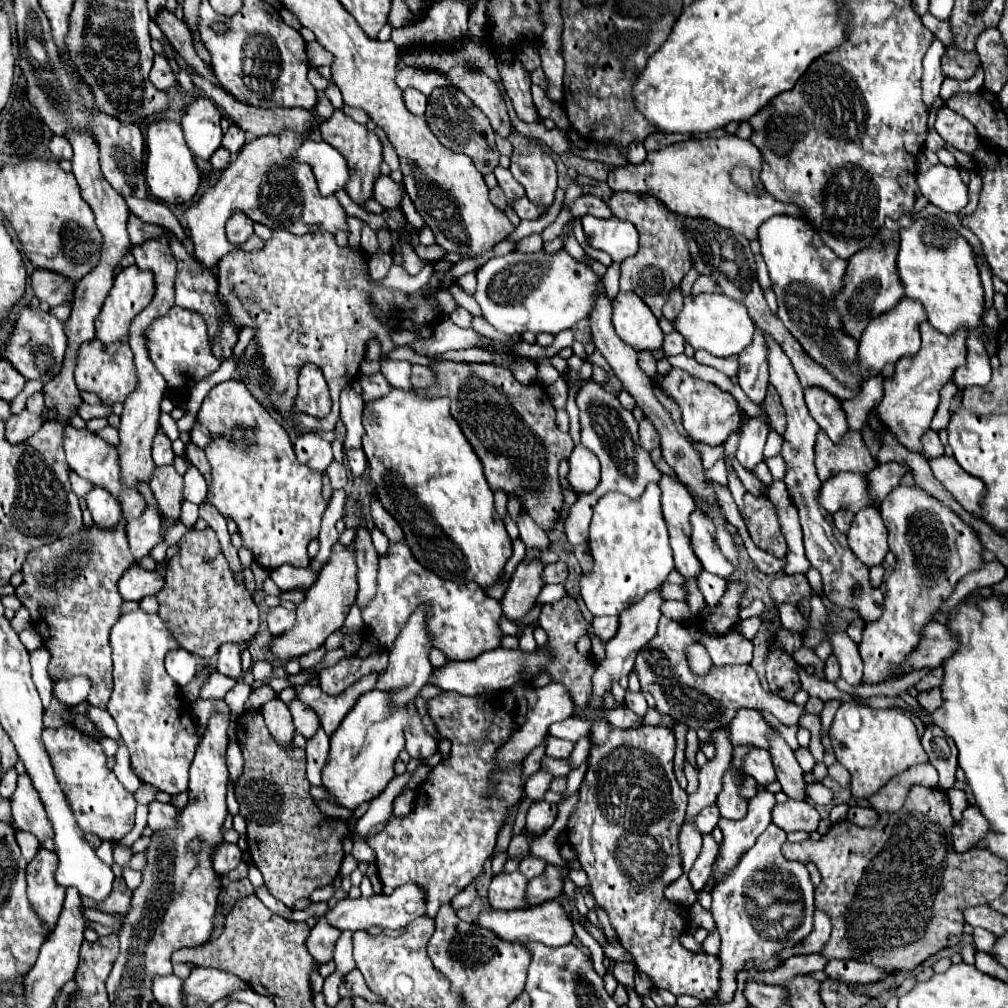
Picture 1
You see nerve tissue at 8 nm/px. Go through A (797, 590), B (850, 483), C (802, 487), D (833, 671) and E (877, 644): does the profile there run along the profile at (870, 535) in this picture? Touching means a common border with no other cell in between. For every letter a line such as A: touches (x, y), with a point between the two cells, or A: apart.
A: apart
B: touches (863, 507)
C: touches (853, 553)
D: apart
E: touches (885, 526)

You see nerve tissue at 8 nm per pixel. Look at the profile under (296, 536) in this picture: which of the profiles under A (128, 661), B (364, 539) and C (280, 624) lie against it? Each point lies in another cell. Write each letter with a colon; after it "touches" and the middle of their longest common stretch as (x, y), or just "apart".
A: apart
B: apart
C: apart

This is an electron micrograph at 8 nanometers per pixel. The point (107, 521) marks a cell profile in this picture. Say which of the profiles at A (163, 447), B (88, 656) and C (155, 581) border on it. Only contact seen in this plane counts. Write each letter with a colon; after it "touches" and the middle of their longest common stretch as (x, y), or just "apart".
A: apart
B: touches (107, 527)
C: apart

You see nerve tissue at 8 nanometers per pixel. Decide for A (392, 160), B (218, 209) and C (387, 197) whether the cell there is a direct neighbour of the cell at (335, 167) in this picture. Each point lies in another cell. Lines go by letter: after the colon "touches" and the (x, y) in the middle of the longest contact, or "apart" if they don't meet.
A: apart
B: touches (310, 169)
C: apart

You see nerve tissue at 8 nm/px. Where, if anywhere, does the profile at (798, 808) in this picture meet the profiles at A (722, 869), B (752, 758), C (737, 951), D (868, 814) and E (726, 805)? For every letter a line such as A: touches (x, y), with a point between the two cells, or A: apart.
A: touches (771, 812)
B: apart
C: touches (779, 827)
D: apart
E: apart

